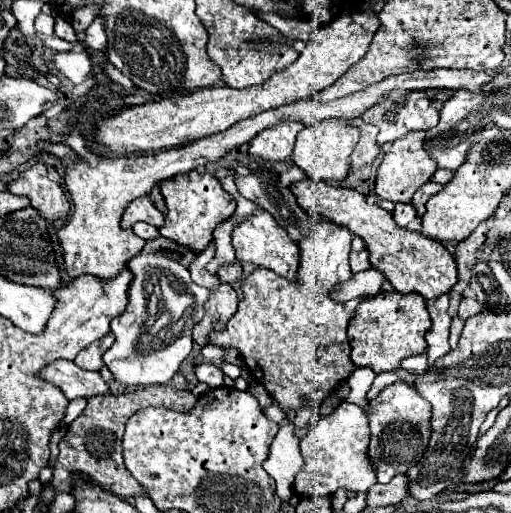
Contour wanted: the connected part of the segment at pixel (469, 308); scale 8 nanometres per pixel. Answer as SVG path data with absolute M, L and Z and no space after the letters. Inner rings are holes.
M462 298L460 310L458 310L458 316L460 316L462 320L466 320L466 318L470 318L470 316L476 316L478 312L482 312L482 306L478 304L478 300L474 300L474 298Z

